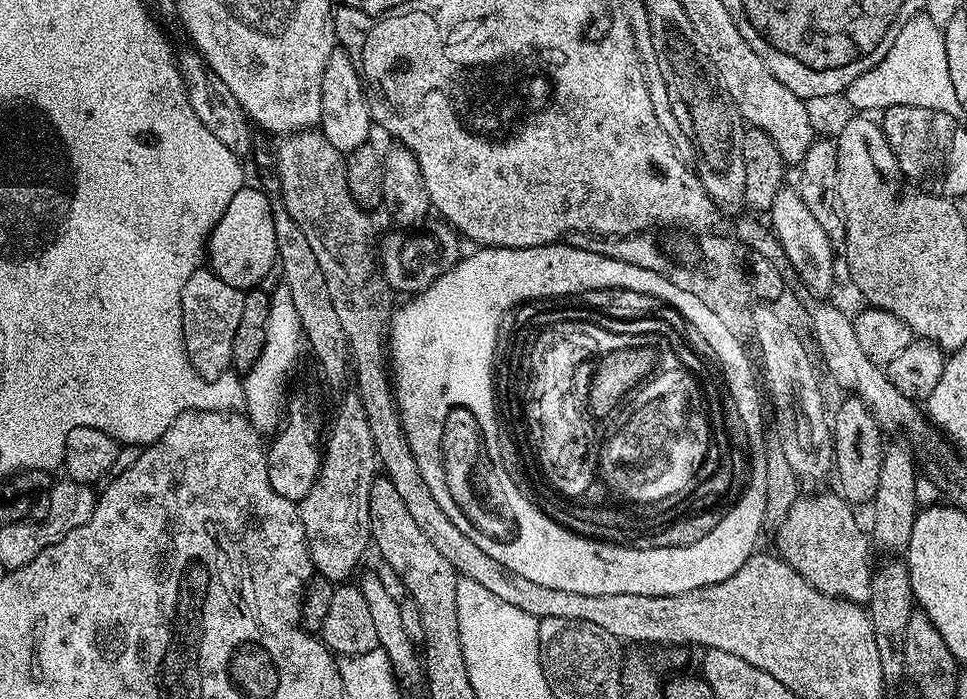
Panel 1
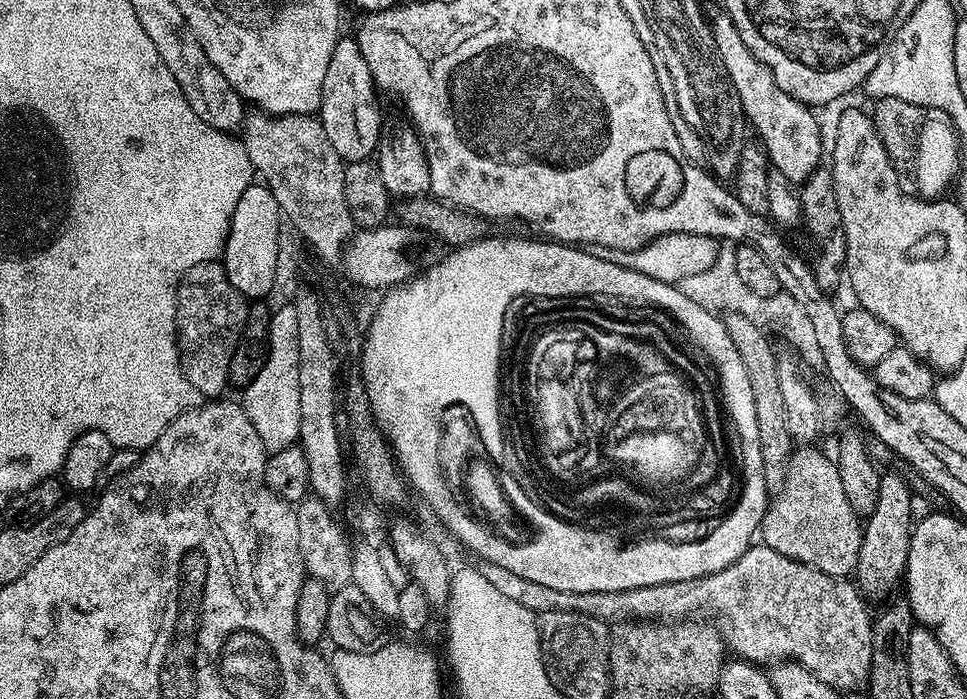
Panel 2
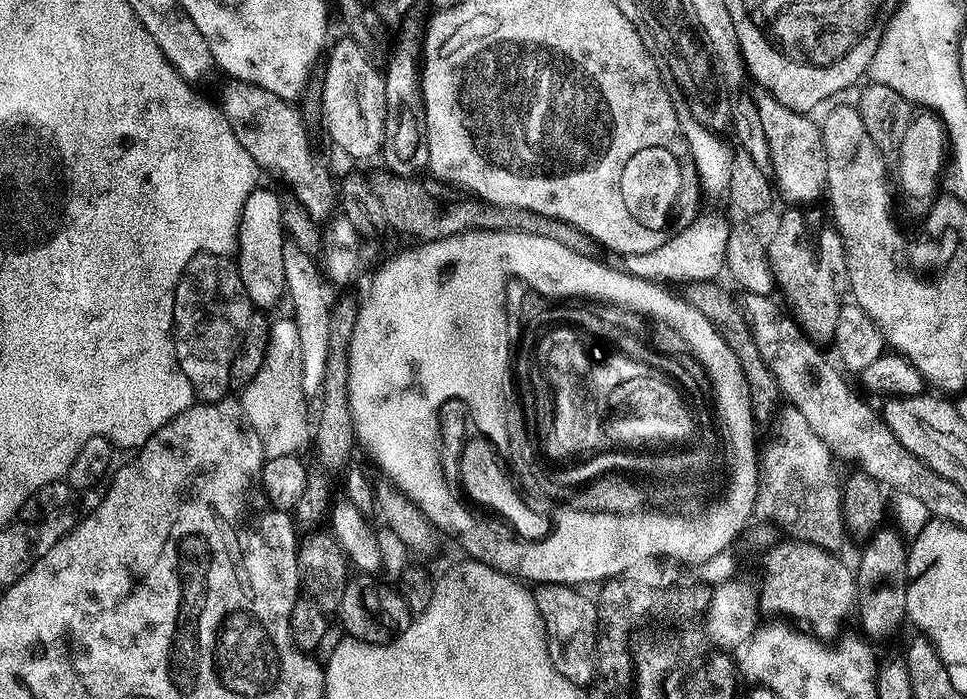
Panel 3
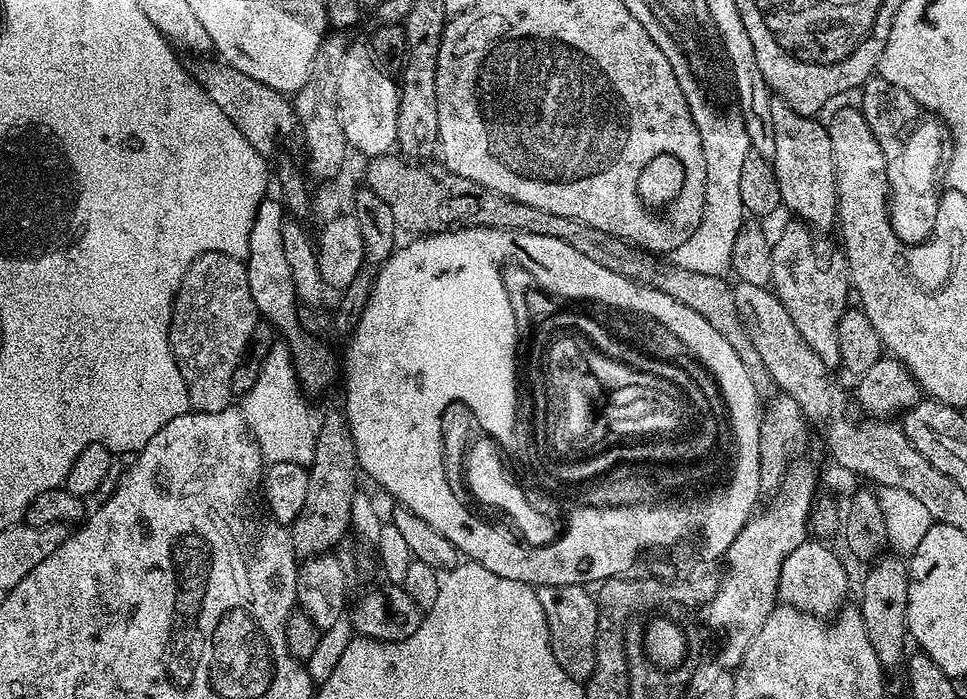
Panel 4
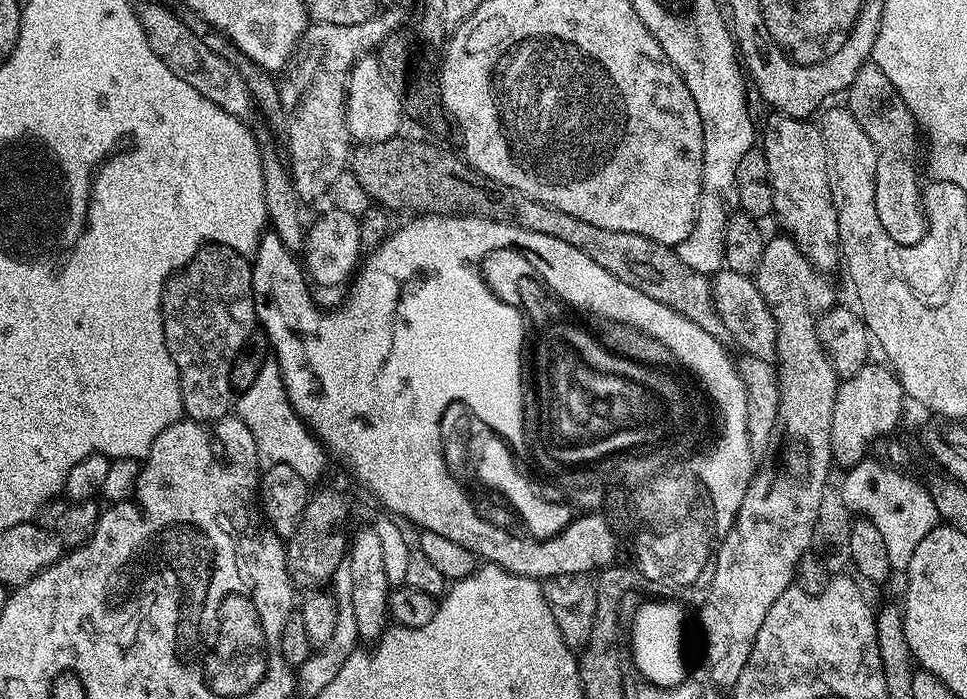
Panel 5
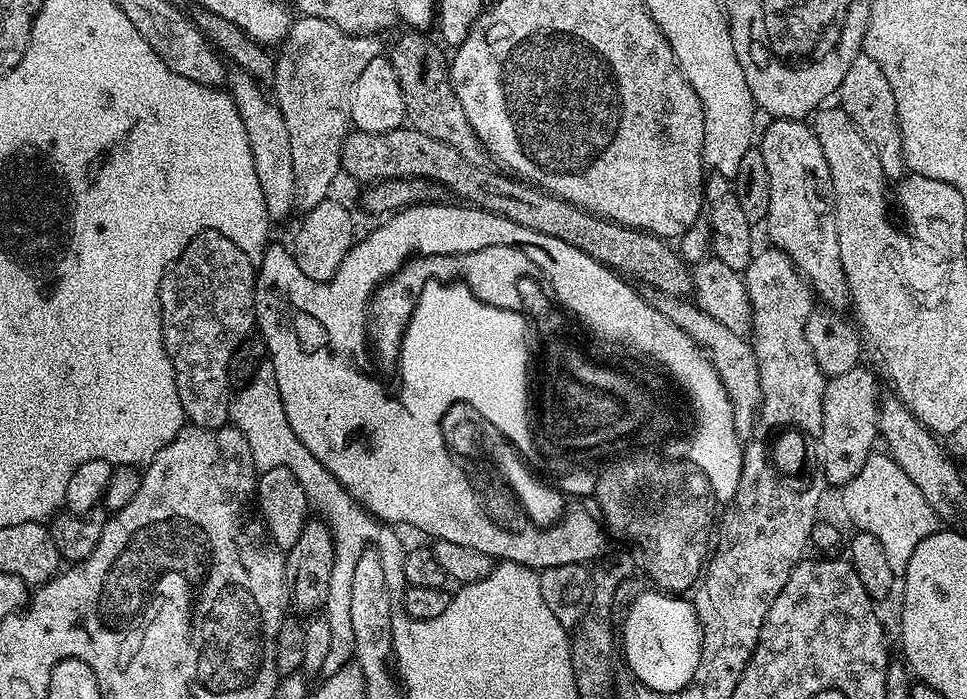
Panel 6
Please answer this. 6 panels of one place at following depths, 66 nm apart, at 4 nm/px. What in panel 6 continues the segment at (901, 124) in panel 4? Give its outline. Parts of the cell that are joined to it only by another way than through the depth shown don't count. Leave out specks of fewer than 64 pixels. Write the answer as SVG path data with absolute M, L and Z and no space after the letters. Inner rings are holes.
M862 54L854 58L854 62L850 62L850 70L846 70L846 78L842 78L838 104L850 118L852 125L867 138L868 145L876 151L885 177L903 177L906 165L898 122L898 102L894 102L894 90L890 90L890 82L886 82L886 74L882 74L882 66L878 66L874 58Z

